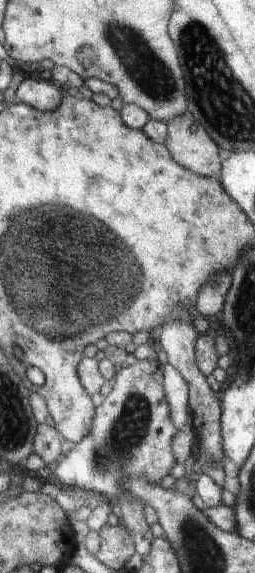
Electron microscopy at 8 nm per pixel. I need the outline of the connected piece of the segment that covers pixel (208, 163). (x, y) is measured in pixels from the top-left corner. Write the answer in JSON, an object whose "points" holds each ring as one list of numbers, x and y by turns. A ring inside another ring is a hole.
{"points":[[186,112,166,124,167,137,164,144,168,147,174,162,202,176,213,179,220,177,223,162,220,160,220,154,218,153,218,143,214,142,213,137,205,127,197,122,197,119]]}

